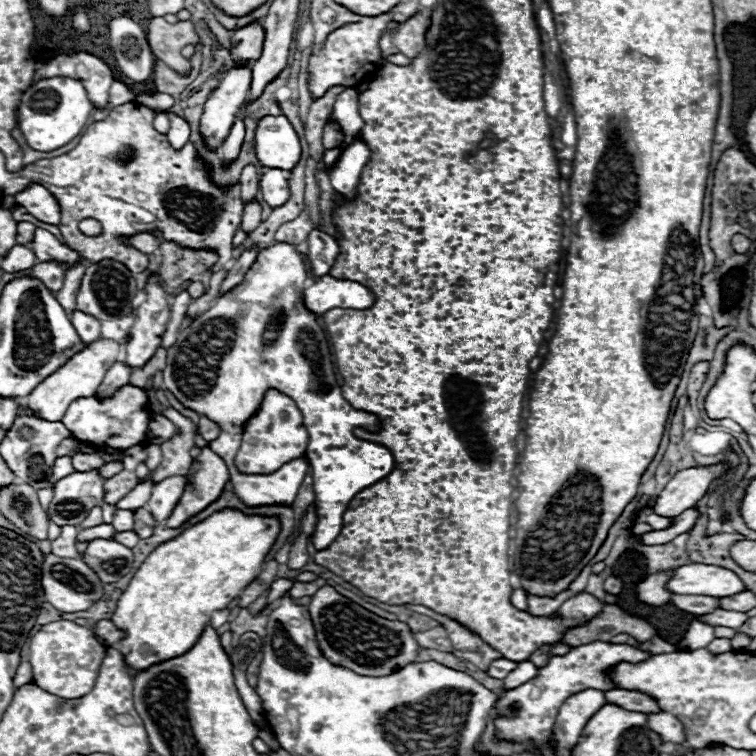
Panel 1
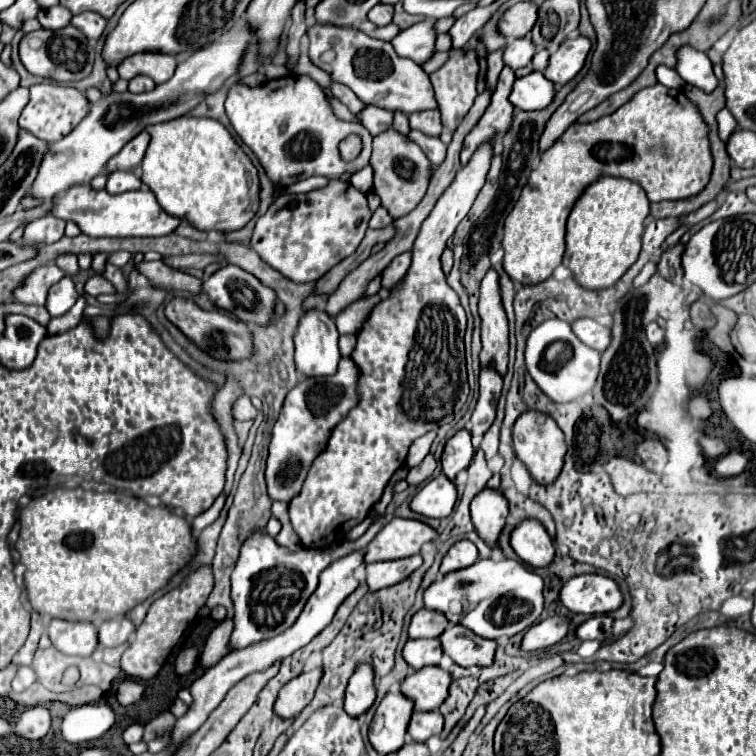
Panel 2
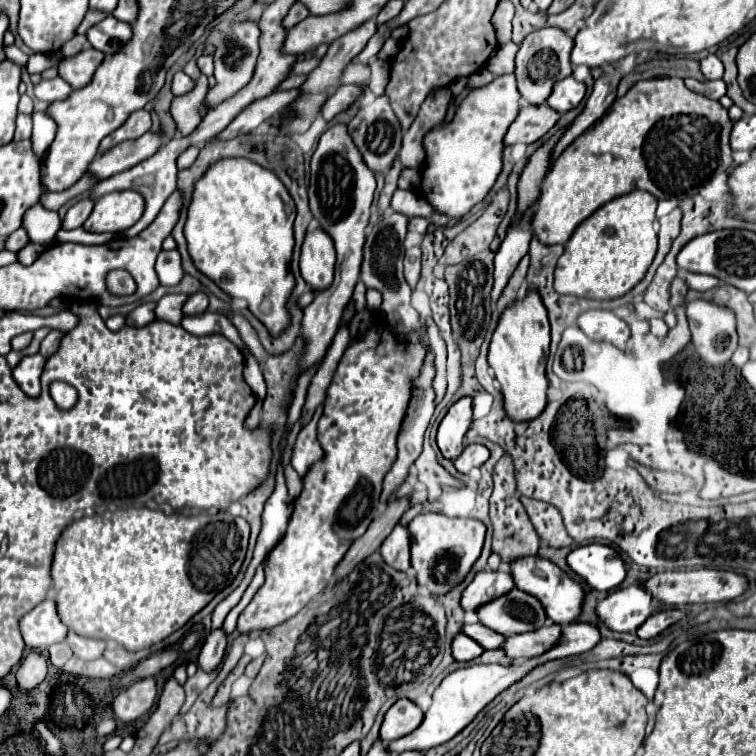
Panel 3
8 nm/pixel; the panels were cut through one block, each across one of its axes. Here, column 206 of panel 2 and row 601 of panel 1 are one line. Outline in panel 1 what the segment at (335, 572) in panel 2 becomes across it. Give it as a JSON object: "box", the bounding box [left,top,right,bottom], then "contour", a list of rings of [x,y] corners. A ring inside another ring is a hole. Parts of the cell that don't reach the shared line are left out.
{"box":[670,594,720,614],"contour":[[[674,594],[670,598],[670,602],[676,608],[690,612],[690,614],[708,614],[708,612],[720,608],[718,600],[712,598],[712,596],[678,596],[678,594]]]}

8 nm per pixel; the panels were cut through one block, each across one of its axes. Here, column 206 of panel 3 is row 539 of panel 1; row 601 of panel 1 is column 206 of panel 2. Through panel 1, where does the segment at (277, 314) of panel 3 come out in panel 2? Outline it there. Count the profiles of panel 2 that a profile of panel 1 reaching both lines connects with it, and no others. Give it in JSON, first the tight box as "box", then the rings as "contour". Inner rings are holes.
{"box":[142,116,260,232],"contour":[[[184,116],[160,126],[148,126],[148,132],[152,134],[152,140],[142,160],[142,182],[150,186],[164,212],[188,220],[194,228],[204,232],[234,232],[244,228],[254,218],[260,206],[258,170],[218,120]]]}

